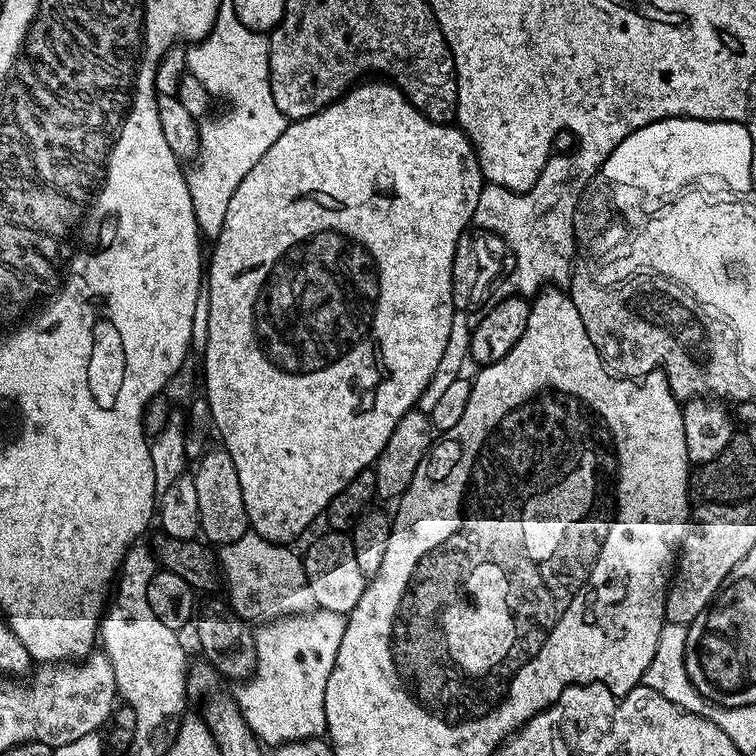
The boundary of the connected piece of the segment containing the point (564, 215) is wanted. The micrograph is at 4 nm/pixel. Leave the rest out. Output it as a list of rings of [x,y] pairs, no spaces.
[[[578,134],[571,150],[549,155],[544,162],[544,169],[536,175],[536,181],[530,190],[512,192],[497,184],[485,183],[478,194],[475,227],[493,237],[501,236],[508,243],[508,248],[516,259],[516,269],[512,272],[512,284],[516,288],[513,289],[519,295],[525,298],[535,297],[545,282],[556,286],[569,283],[572,261],[578,252],[576,220],[578,221],[580,195],[604,165],[604,157],[596,156],[594,146],[585,142],[583,134]]]

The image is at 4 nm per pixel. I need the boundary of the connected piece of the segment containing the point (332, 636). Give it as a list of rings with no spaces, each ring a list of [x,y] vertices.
[[[317,607],[314,612],[304,612],[301,616],[288,616],[273,624],[264,624],[255,629],[256,666],[250,678],[245,679],[234,699],[242,718],[250,726],[261,745],[279,746],[294,740],[316,738],[327,729],[326,722],[326,682],[330,682],[330,670],[334,670],[334,658],[338,658],[338,646],[342,646],[342,634],[346,634],[348,621],[342,613]]]

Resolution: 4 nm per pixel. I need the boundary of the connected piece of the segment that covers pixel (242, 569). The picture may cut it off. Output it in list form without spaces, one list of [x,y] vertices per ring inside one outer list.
[[[251,530],[234,543],[219,549],[222,580],[226,588],[228,584],[226,600],[237,616],[255,622],[290,612],[302,612],[313,603],[301,553],[292,550],[291,547],[270,542]]]

